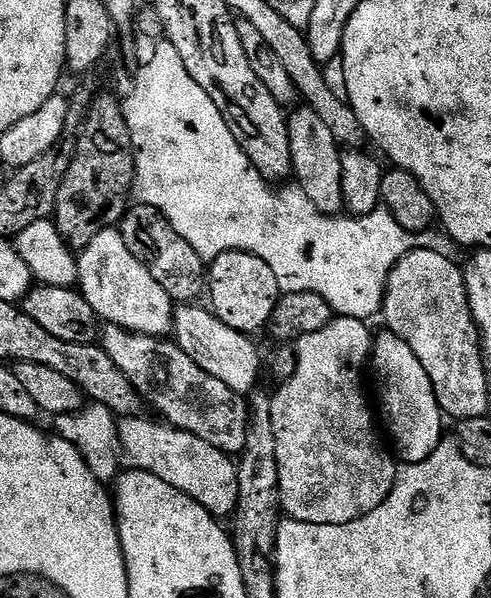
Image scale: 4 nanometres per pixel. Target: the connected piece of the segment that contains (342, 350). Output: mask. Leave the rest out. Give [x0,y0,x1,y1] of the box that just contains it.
[271,316,397,525]

